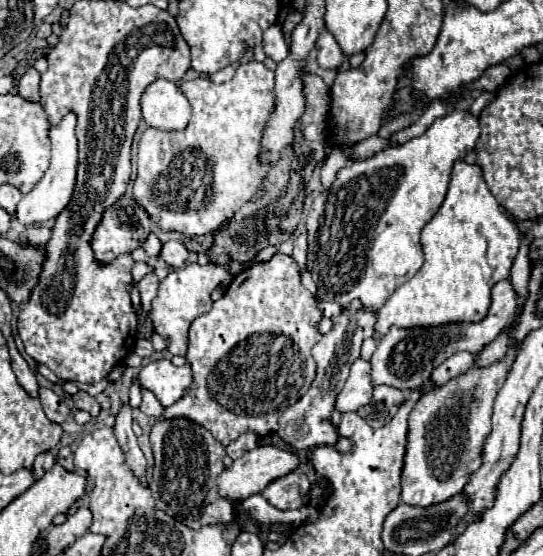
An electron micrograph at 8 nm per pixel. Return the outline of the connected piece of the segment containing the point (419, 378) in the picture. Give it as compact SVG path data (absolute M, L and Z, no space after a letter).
M499 281L491 289L491 307L485 319L477 323L447 323L439 327L413 327L399 329L391 327L379 341L373 357L371 357L371 379L373 385L391 385L401 391L411 391L429 381L433 369L437 369L445 359L459 351L479 353L485 345L489 345L513 319L517 313L517 299L511 283Z

